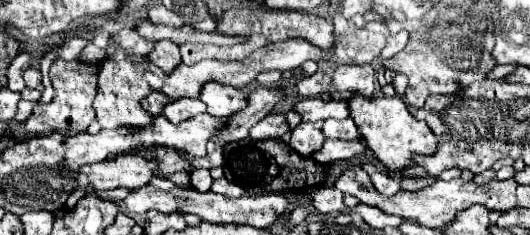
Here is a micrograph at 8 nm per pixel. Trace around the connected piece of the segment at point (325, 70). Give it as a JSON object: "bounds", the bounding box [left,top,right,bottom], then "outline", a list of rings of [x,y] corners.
{"bounds":[298,62,376,96],"outline":[[[318,62],[314,76],[298,82],[298,94],[302,96],[320,96],[322,92],[340,92],[340,94],[364,94],[372,96],[376,82],[376,72],[370,64],[364,66],[344,66],[336,62]]]}

